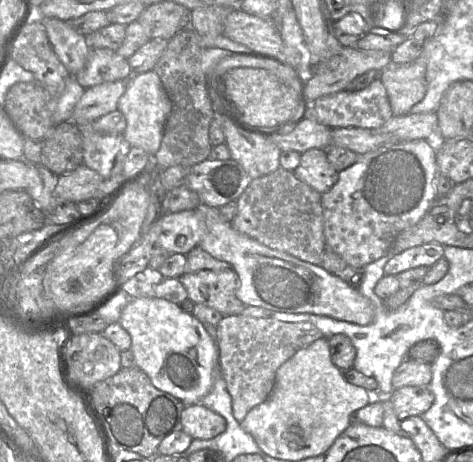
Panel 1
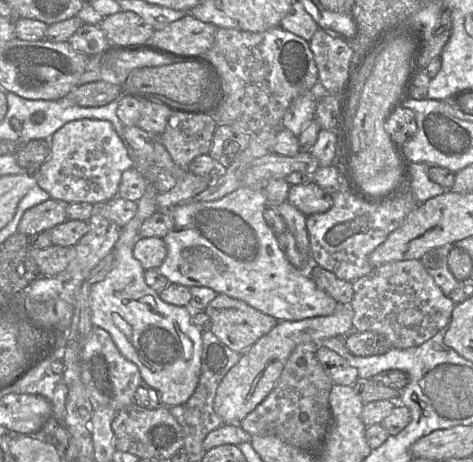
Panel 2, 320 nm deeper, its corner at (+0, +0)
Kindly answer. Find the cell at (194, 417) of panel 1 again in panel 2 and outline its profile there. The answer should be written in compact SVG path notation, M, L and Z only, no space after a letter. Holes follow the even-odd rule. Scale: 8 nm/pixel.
M339 306L328 316L278 321L268 334L240 355L238 362L224 376L214 398L215 413L222 418L224 424L239 424L272 391L289 356L299 344L313 342L319 346L327 338L348 335L352 331L353 310L350 306Z

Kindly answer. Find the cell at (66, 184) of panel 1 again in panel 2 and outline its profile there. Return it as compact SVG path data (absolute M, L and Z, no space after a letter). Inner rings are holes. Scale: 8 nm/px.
M48 199L30 209L23 214L18 232L32 237L45 230L51 230L55 226L67 221L66 208L68 203Z

